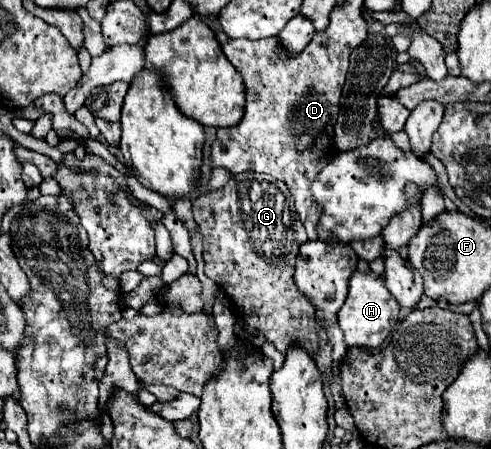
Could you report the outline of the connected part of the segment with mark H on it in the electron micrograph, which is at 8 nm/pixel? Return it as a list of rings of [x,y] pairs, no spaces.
[[[355,271],[349,279],[349,295],[347,295],[343,307],[337,313],[339,327],[345,333],[345,343],[349,347],[375,349],[391,333],[391,327],[397,323],[397,319],[399,319],[399,303],[387,291],[383,277],[375,275],[373,271],[367,271],[367,273]]]

